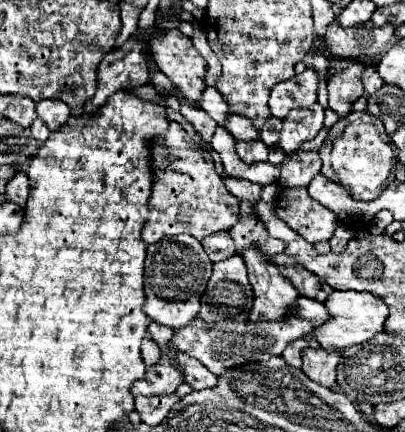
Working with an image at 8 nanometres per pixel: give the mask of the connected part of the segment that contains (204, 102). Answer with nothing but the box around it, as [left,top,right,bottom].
[199,87,229,125]

